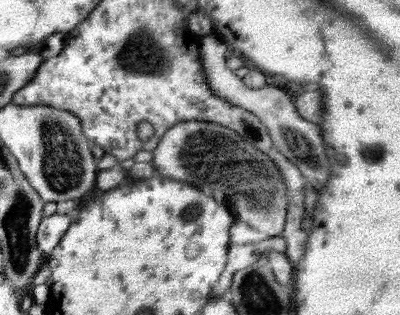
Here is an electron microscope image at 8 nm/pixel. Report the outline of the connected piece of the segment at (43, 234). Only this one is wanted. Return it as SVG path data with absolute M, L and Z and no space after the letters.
M56 212L50 216L43 216L37 228L37 247L45 258L50 256L52 249L65 235L73 221L73 216Z

